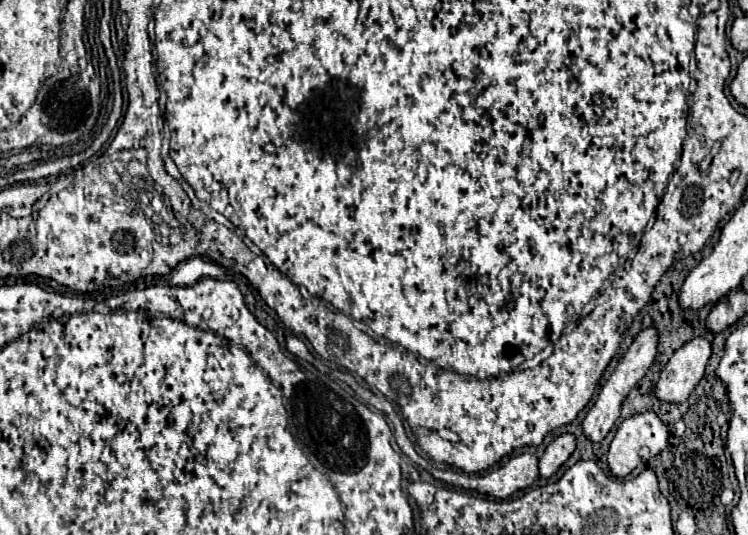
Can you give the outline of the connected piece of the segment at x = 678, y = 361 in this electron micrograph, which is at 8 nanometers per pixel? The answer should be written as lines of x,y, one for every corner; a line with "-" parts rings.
702,336
684,344
680,350
674,352
674,356
660,372
654,396
670,404
686,402
696,384
702,380
710,354
710,342

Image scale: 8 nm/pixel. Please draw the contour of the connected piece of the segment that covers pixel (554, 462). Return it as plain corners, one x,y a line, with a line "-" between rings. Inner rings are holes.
562,434
554,442
548,444
544,454
540,456
540,478
550,478
574,452
576,438
572,434

